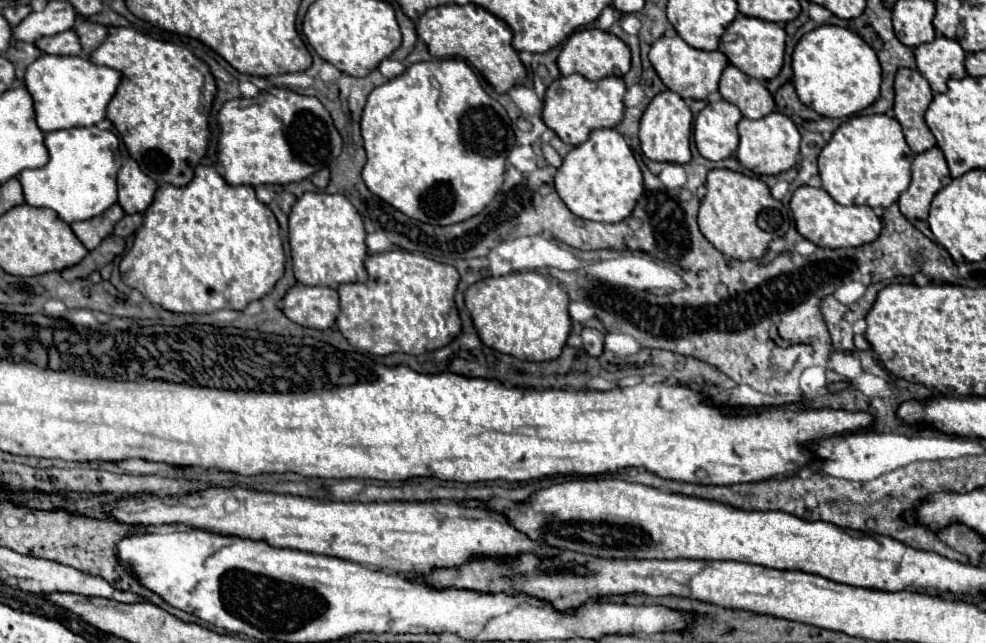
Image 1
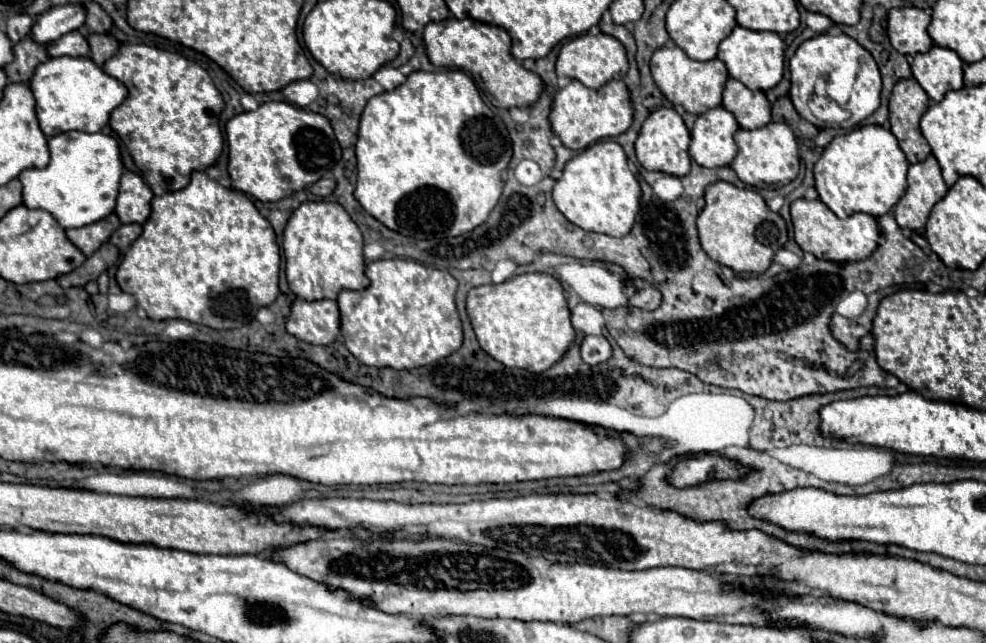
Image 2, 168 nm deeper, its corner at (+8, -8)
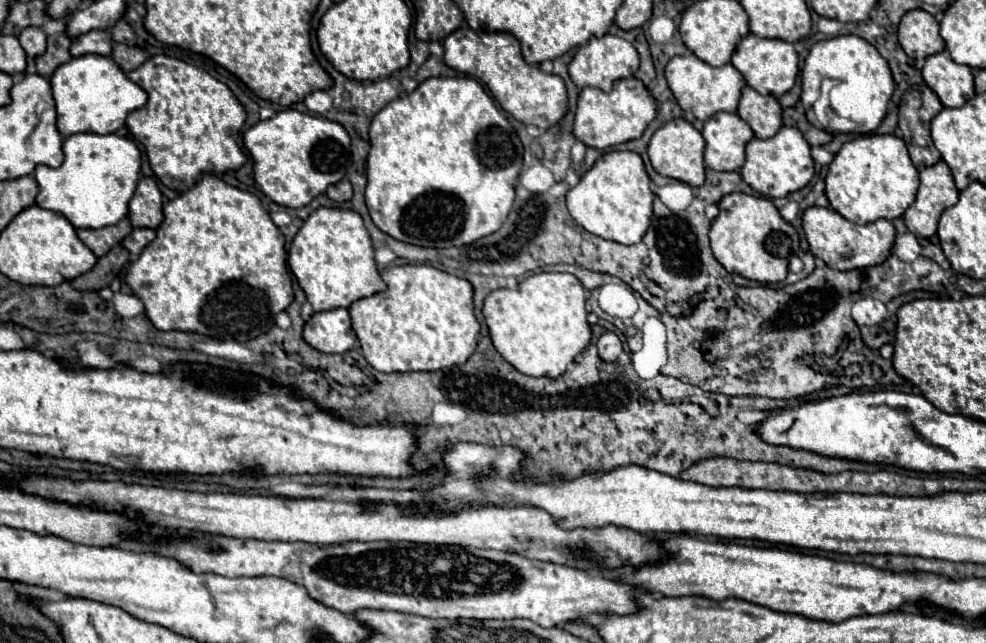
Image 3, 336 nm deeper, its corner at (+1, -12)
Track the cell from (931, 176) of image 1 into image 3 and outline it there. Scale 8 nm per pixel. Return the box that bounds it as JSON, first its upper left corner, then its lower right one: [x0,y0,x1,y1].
[903,161,959,237]

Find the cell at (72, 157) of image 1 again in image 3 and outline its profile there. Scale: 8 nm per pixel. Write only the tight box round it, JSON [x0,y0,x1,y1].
[35,133,141,229]

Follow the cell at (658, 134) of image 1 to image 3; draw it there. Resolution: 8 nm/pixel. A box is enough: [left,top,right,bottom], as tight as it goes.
[649,117,705,187]

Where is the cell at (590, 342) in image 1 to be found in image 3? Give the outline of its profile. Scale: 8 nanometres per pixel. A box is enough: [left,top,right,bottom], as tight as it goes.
[597,331,623,363]

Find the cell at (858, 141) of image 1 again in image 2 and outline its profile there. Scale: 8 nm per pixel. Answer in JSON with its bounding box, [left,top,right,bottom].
[814,125,908,219]

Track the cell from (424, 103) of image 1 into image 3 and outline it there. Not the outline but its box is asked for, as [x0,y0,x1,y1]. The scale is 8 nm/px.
[365,77,523,247]

